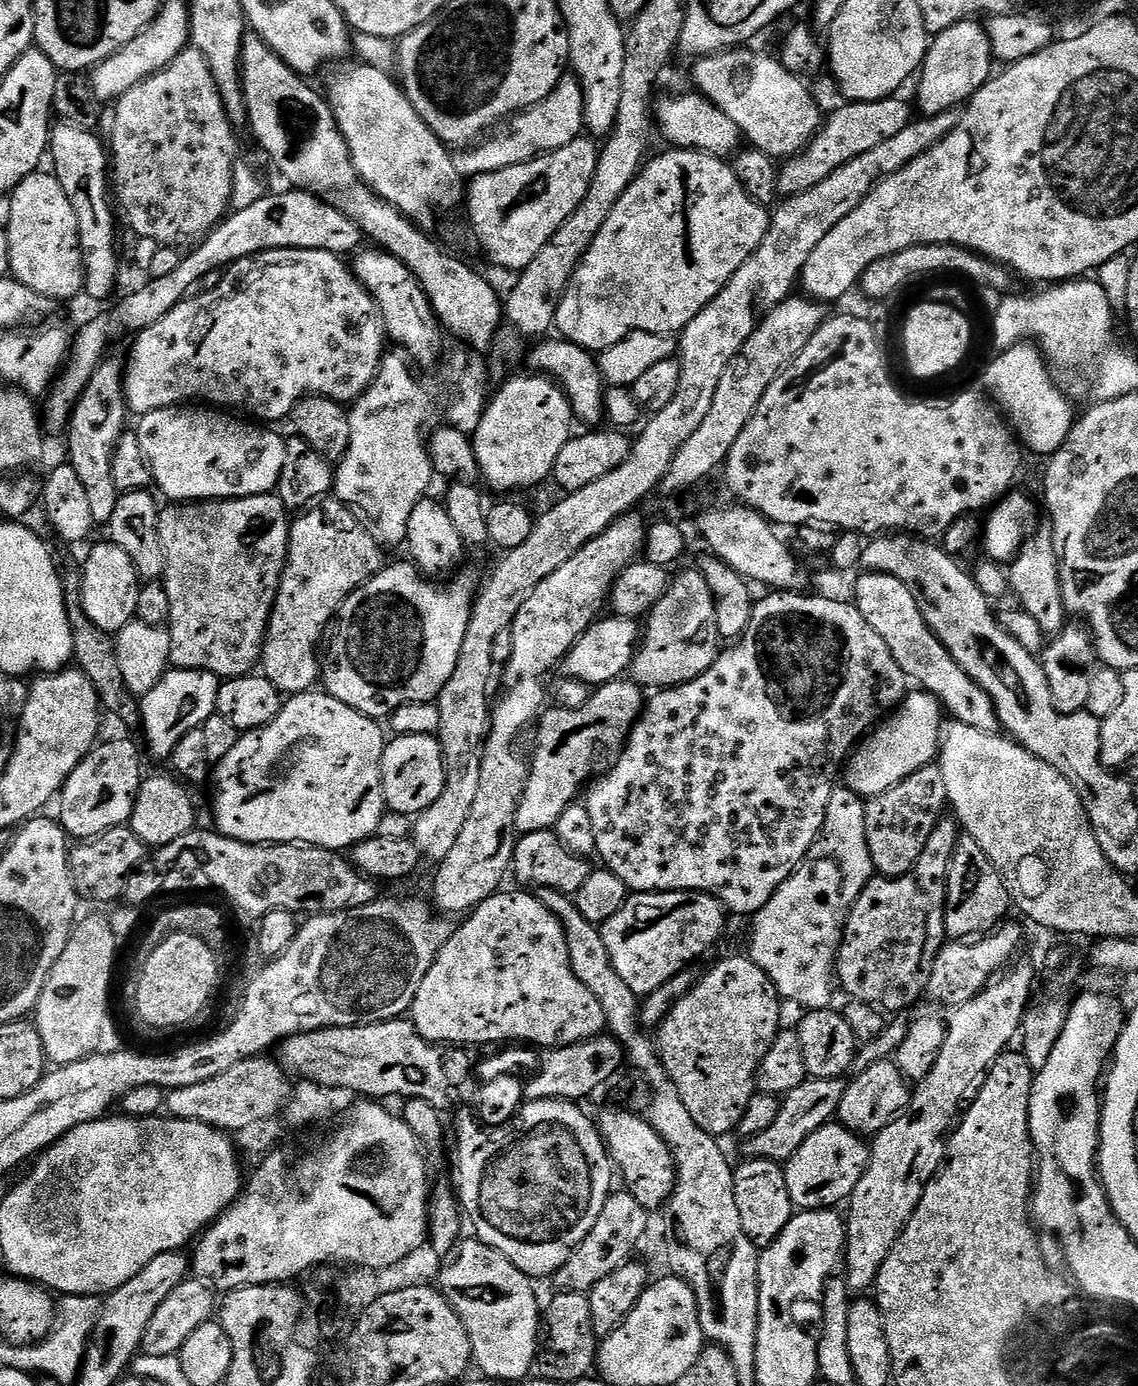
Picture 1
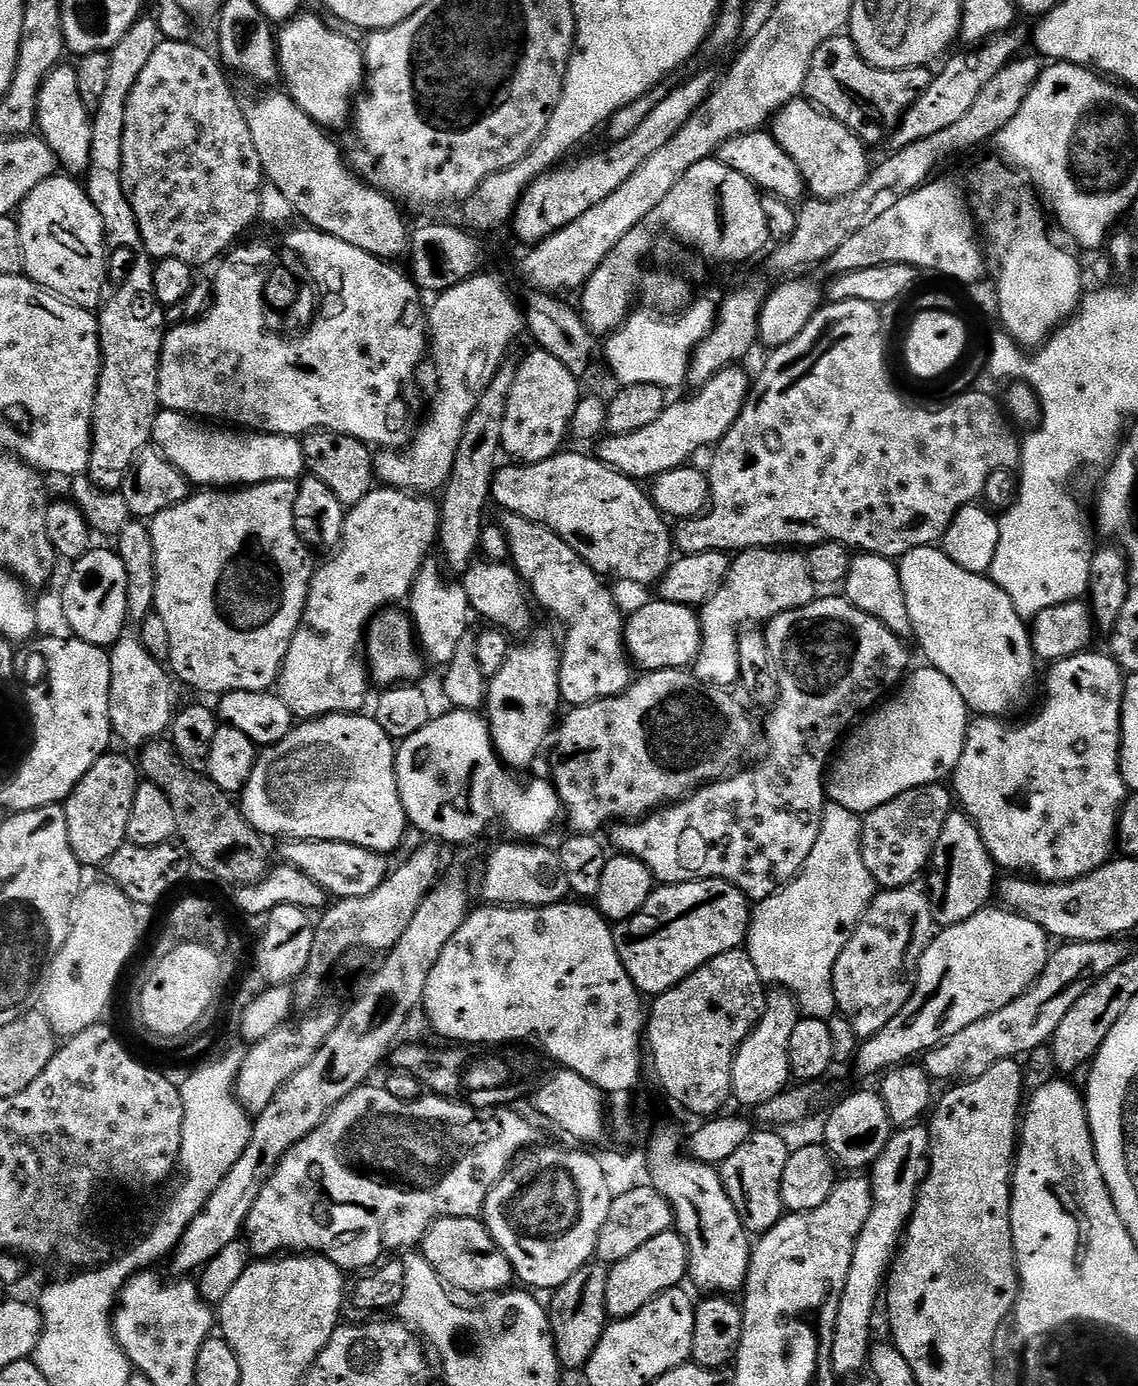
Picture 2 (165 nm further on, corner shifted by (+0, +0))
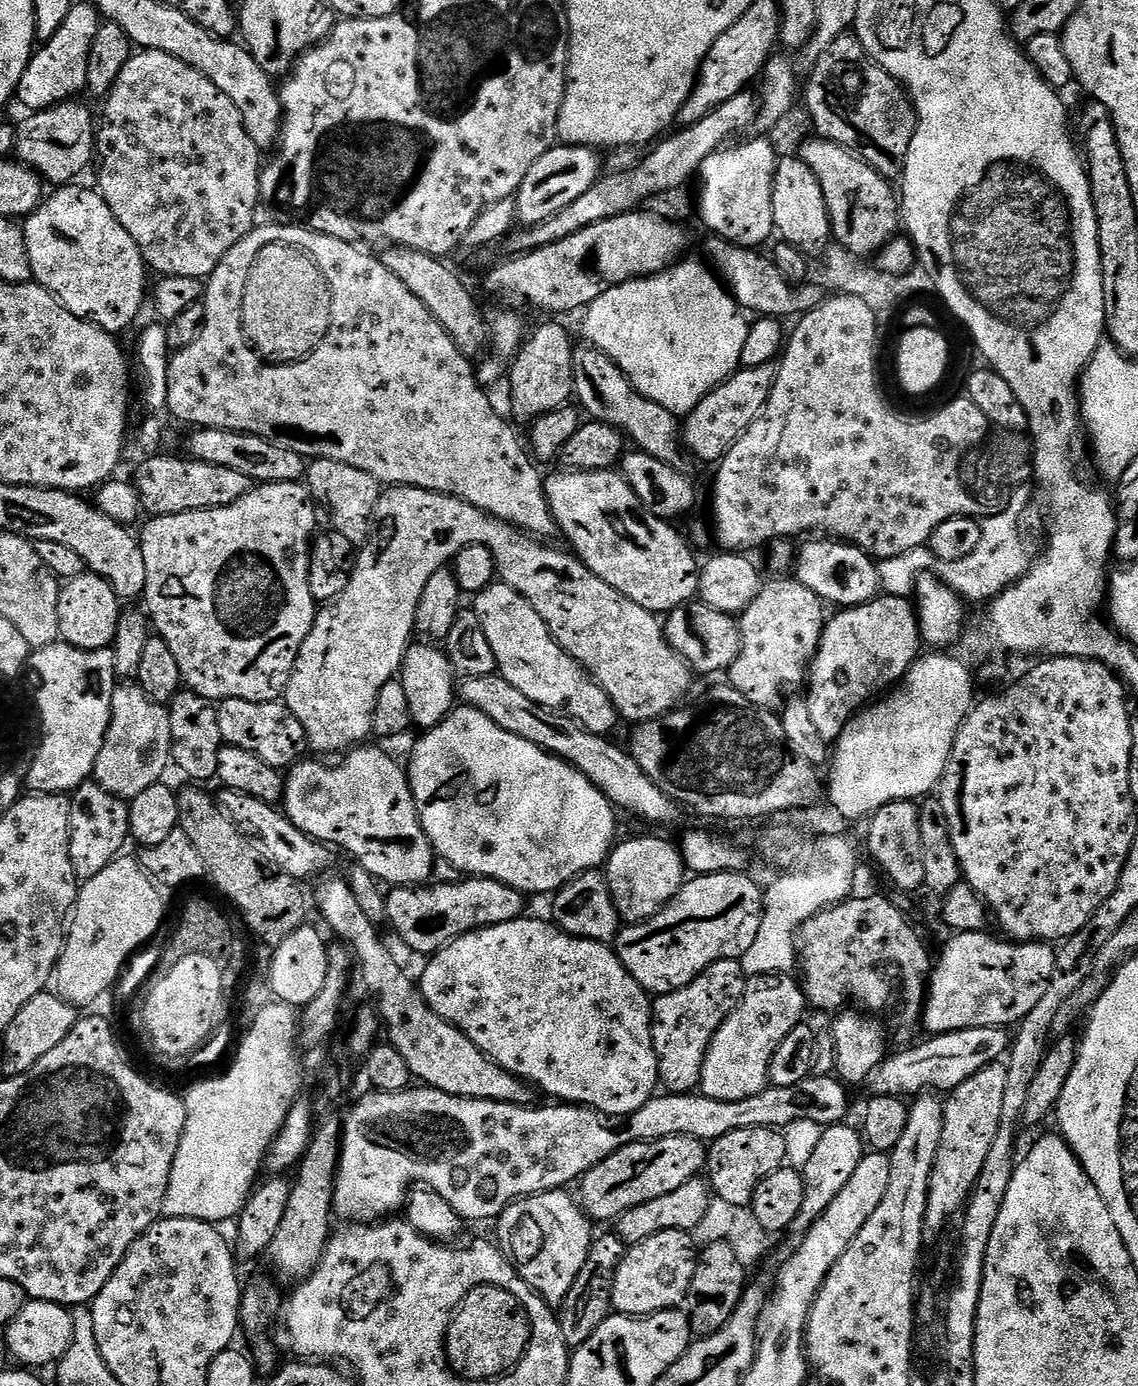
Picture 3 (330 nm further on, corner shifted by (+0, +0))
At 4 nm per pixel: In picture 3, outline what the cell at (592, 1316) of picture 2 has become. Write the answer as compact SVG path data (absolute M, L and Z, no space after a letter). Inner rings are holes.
M615 1234L597 1235L593 1239L590 1254L586 1254L586 1263L582 1265L582 1270L578 1270L578 1278L574 1278L574 1286L570 1286L566 1298L558 1305L562 1338L566 1338L569 1349L580 1348L582 1342L586 1342L590 1338L590 1334L594 1334L594 1330L598 1330L598 1326L602 1326L604 1319L613 1315L614 1278L625 1251L624 1241Z

